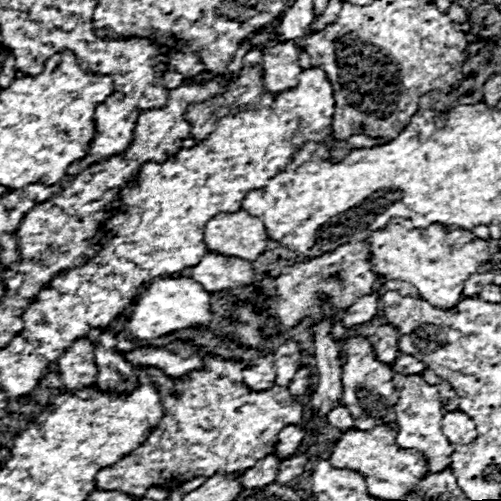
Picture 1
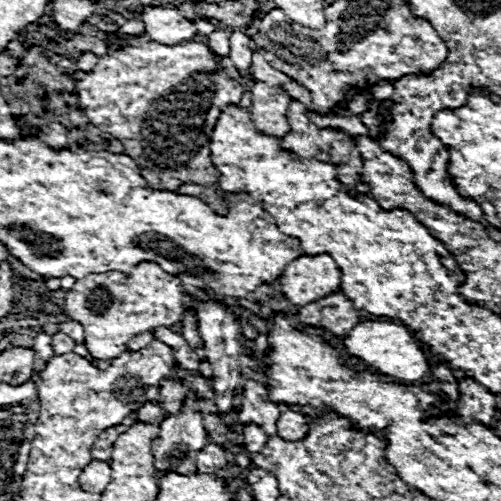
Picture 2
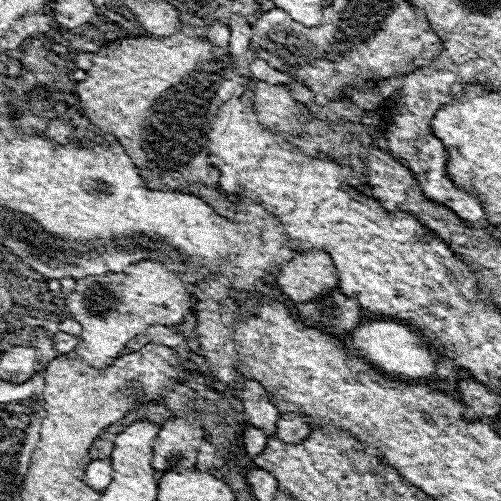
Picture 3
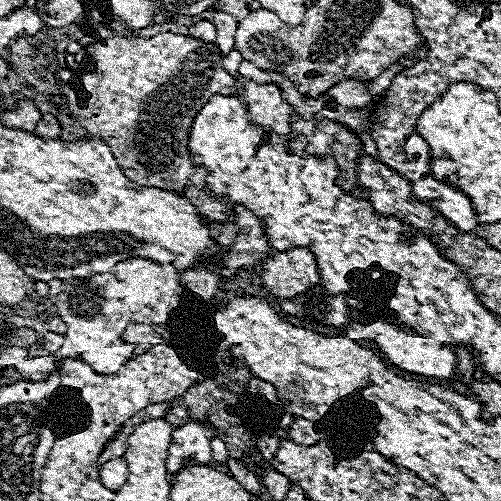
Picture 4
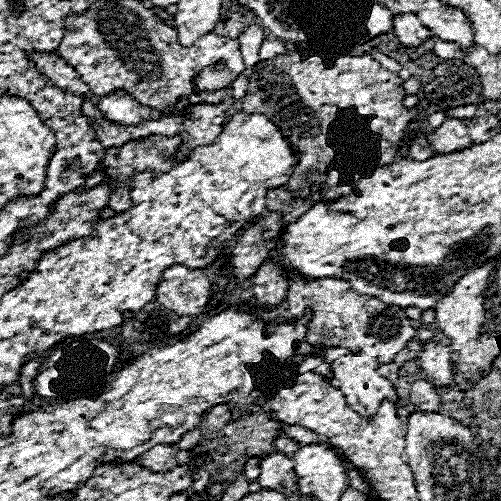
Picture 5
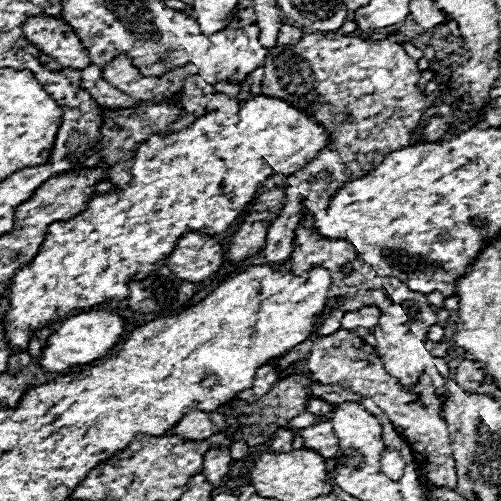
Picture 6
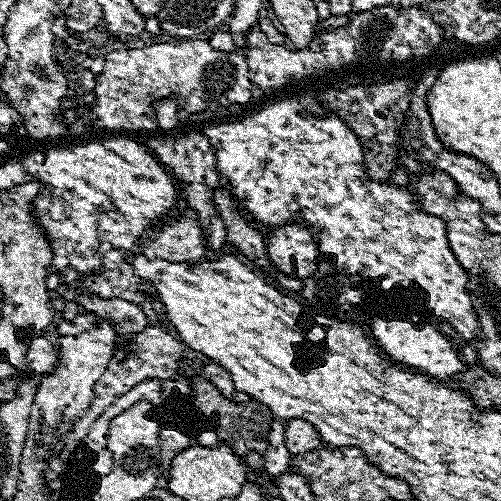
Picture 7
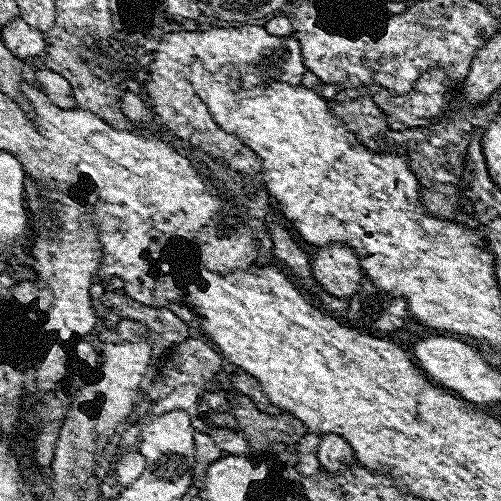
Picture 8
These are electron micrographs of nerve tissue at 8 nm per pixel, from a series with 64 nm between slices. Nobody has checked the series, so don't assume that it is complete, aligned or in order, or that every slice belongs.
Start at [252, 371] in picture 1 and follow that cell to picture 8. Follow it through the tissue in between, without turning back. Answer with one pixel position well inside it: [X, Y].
[335, 455]

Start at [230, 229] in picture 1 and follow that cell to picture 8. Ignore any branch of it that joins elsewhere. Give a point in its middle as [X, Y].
[335, 267]

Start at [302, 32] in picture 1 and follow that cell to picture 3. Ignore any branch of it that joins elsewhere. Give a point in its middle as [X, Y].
[240, 31]

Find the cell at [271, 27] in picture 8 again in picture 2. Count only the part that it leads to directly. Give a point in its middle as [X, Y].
[220, 41]

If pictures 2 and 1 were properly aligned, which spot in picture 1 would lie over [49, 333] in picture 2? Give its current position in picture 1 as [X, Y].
[500, 282]

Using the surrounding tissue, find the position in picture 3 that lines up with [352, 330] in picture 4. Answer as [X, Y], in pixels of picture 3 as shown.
[366, 330]

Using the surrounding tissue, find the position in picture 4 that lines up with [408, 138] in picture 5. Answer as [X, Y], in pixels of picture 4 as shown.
[65, 113]

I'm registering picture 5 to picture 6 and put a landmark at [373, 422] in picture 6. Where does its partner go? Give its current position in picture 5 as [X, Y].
[334, 462]

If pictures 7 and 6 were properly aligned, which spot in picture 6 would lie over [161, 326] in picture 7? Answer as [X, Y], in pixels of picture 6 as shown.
[330, 328]

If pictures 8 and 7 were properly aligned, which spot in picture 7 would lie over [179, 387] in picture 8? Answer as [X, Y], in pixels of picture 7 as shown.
[141, 377]

